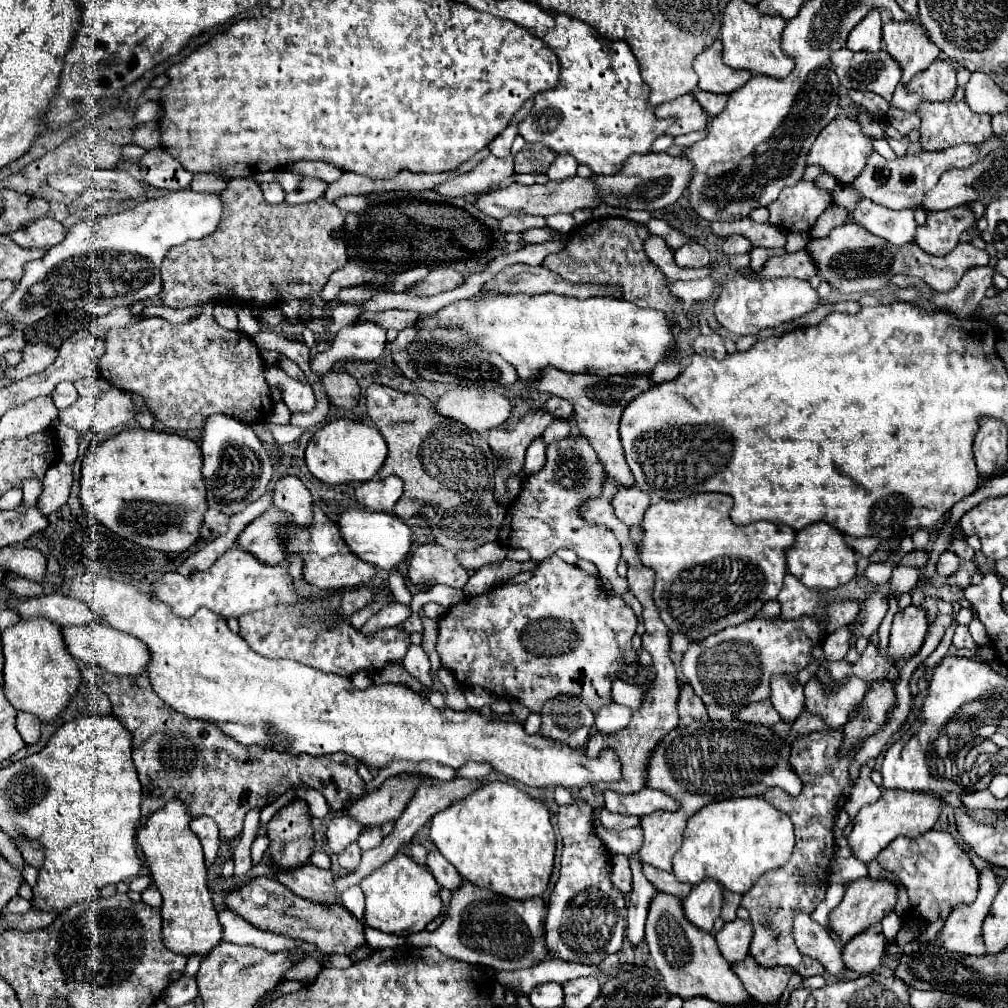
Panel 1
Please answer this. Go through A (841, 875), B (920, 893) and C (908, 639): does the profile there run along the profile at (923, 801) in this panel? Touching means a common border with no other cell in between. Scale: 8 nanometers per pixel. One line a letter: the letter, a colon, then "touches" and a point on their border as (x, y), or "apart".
A: touches (859, 859)
B: touches (905, 838)
C: apart

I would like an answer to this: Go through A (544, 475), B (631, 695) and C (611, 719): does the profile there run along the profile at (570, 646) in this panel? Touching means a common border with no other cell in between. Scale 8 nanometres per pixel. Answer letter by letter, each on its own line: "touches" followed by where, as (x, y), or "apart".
A: touches (615, 591)
B: touches (611, 689)
C: touches (603, 707)

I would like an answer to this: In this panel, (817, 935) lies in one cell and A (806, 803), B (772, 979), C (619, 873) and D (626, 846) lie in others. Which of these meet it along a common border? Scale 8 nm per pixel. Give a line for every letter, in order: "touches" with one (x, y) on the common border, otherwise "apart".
A: touches (796, 944)
B: apart
C: apart
D: apart

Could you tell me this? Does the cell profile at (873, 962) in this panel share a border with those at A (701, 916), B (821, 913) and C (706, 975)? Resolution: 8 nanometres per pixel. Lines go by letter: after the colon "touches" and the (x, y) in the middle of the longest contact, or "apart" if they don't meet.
A: apart
B: apart
C: apart

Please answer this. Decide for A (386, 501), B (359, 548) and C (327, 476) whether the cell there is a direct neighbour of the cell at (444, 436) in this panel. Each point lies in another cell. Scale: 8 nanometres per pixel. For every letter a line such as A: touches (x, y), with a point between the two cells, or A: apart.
A: touches (401, 482)
B: touches (398, 516)
C: touches (386, 445)

